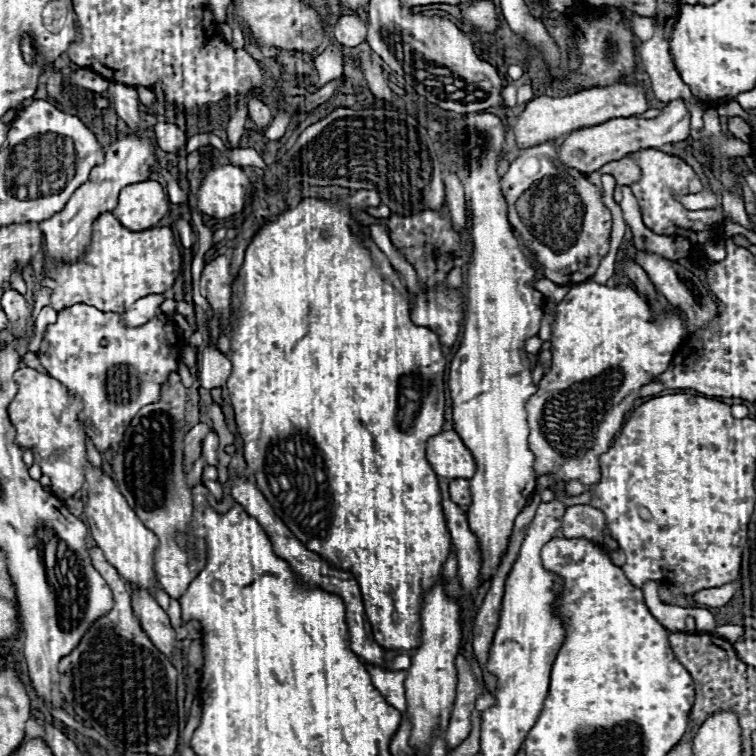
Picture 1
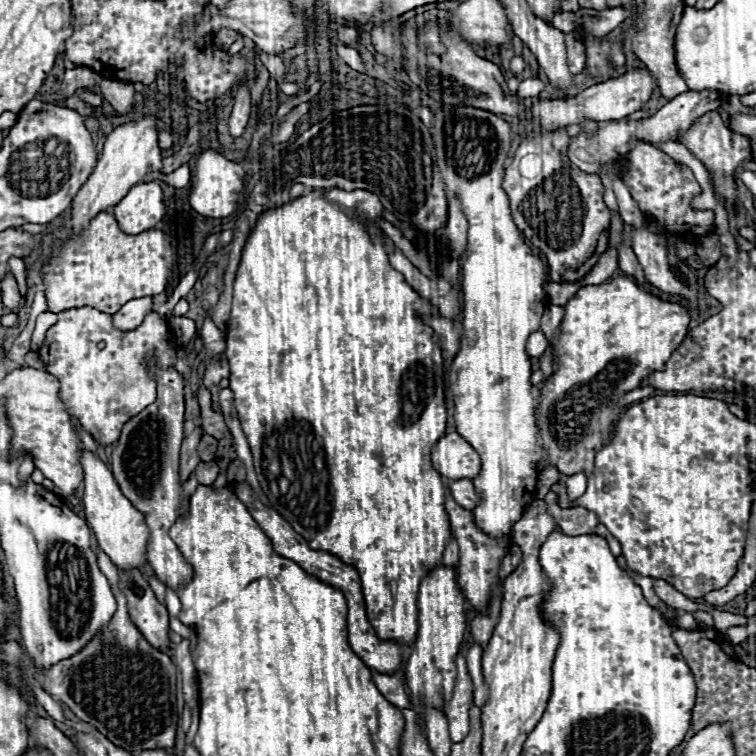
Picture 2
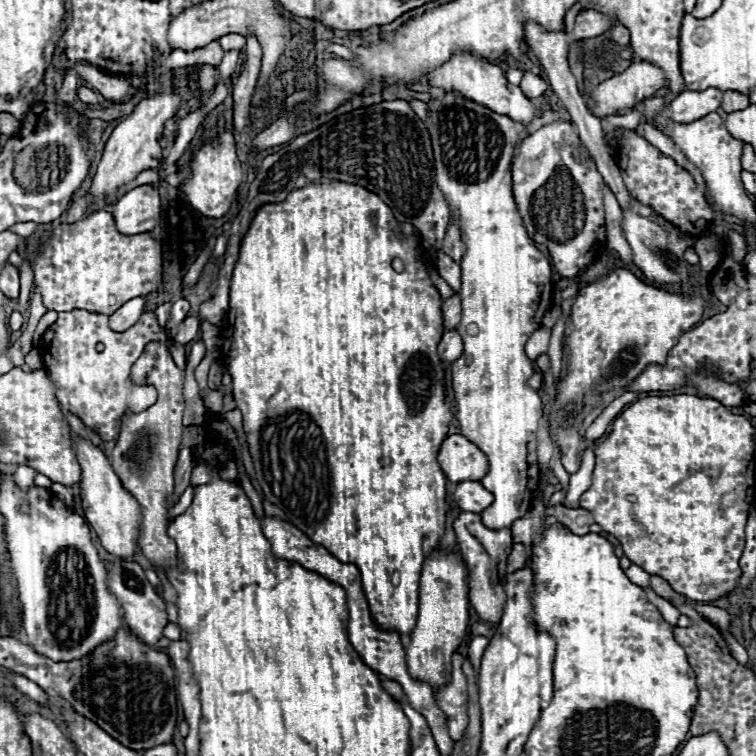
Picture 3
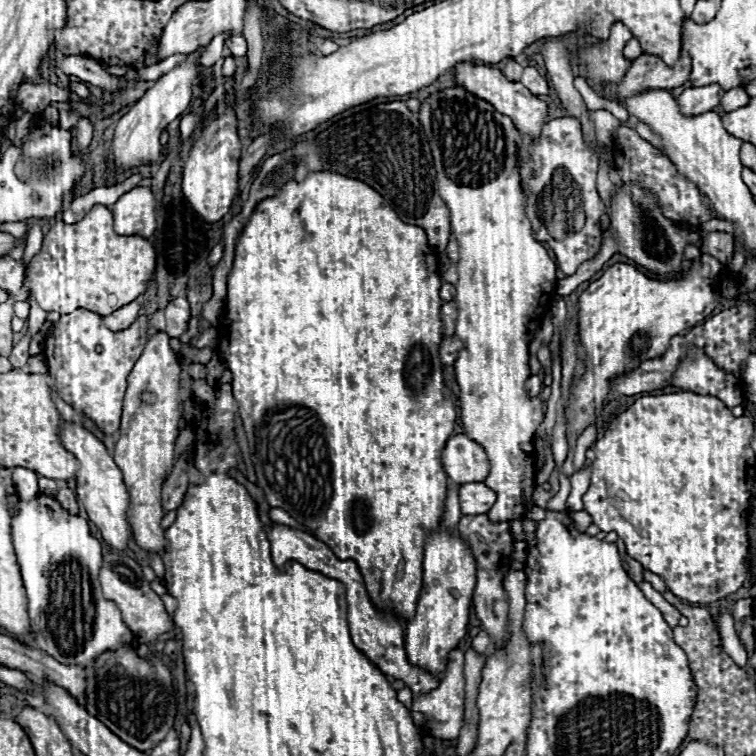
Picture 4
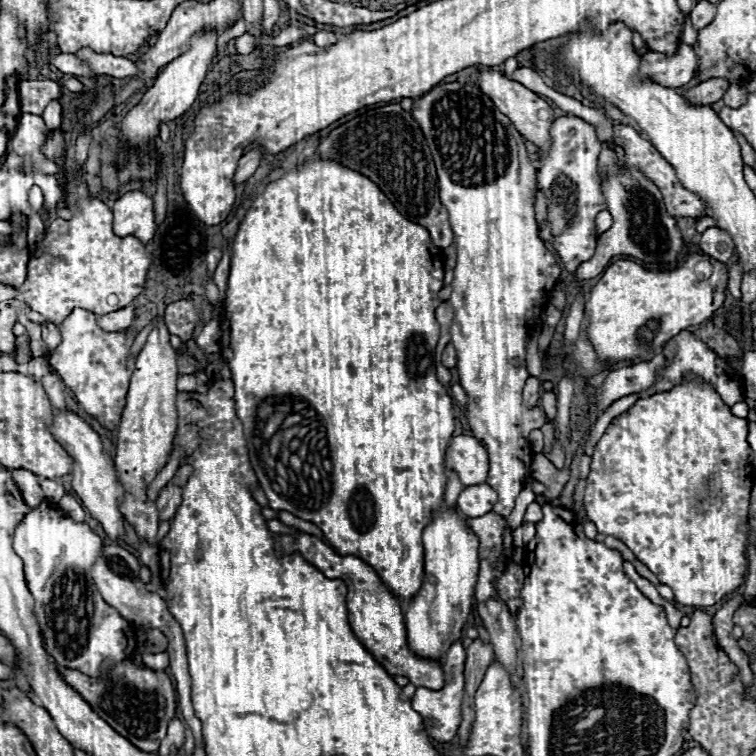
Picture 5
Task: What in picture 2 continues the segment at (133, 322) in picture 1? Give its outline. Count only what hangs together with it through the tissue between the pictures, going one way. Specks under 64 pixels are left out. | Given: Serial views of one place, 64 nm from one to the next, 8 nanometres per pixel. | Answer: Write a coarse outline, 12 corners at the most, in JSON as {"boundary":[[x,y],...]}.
{"boundary":[[152,298],[126,302],[114,316],[118,330],[142,324],[146,312],[152,312]]}

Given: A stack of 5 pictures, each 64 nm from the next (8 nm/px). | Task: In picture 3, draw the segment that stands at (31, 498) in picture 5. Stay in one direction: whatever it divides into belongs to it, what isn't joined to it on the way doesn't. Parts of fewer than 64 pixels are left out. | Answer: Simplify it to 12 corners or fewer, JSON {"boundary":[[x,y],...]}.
{"boundary":[[18,466],[14,476],[18,488],[30,490],[34,486],[32,468]]}

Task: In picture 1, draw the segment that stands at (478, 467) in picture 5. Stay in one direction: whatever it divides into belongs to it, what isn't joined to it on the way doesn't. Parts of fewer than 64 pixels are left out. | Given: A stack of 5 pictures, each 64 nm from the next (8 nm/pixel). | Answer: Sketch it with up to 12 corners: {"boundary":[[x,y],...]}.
{"boundary":[[454,432],[430,438],[426,458],[438,476],[476,472],[472,452]]}

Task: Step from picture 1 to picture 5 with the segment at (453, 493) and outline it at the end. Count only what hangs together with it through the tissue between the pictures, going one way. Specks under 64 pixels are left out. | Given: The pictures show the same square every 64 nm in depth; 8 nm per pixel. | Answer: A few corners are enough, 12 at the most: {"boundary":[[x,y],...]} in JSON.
{"boundary":[[488,484],[468,486],[458,498],[464,516],[492,512],[498,494]]}

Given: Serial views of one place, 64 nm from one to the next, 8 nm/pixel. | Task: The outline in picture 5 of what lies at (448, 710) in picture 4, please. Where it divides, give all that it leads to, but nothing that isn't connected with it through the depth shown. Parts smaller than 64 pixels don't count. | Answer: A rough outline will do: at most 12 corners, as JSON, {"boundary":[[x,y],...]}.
{"boundary":[[466,650],[446,654],[446,686],[418,688],[412,708],[428,734],[448,742],[460,726]]}

